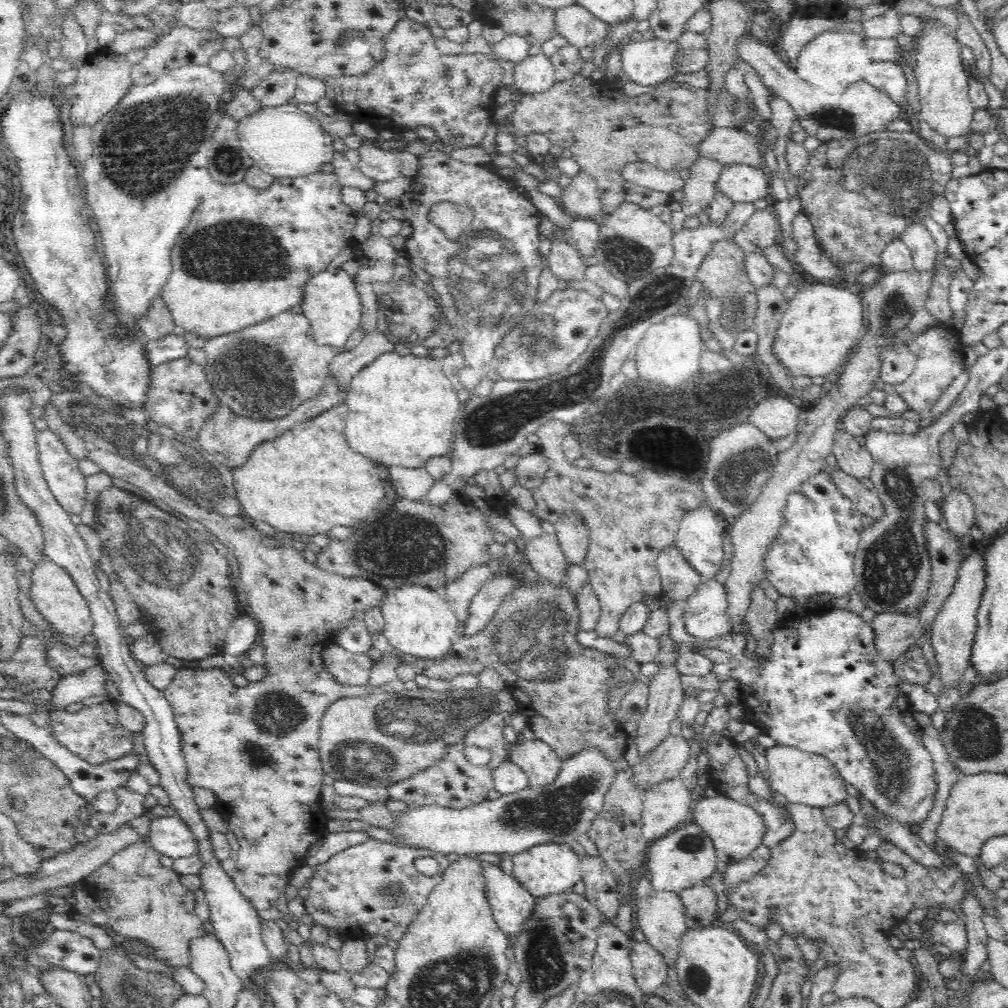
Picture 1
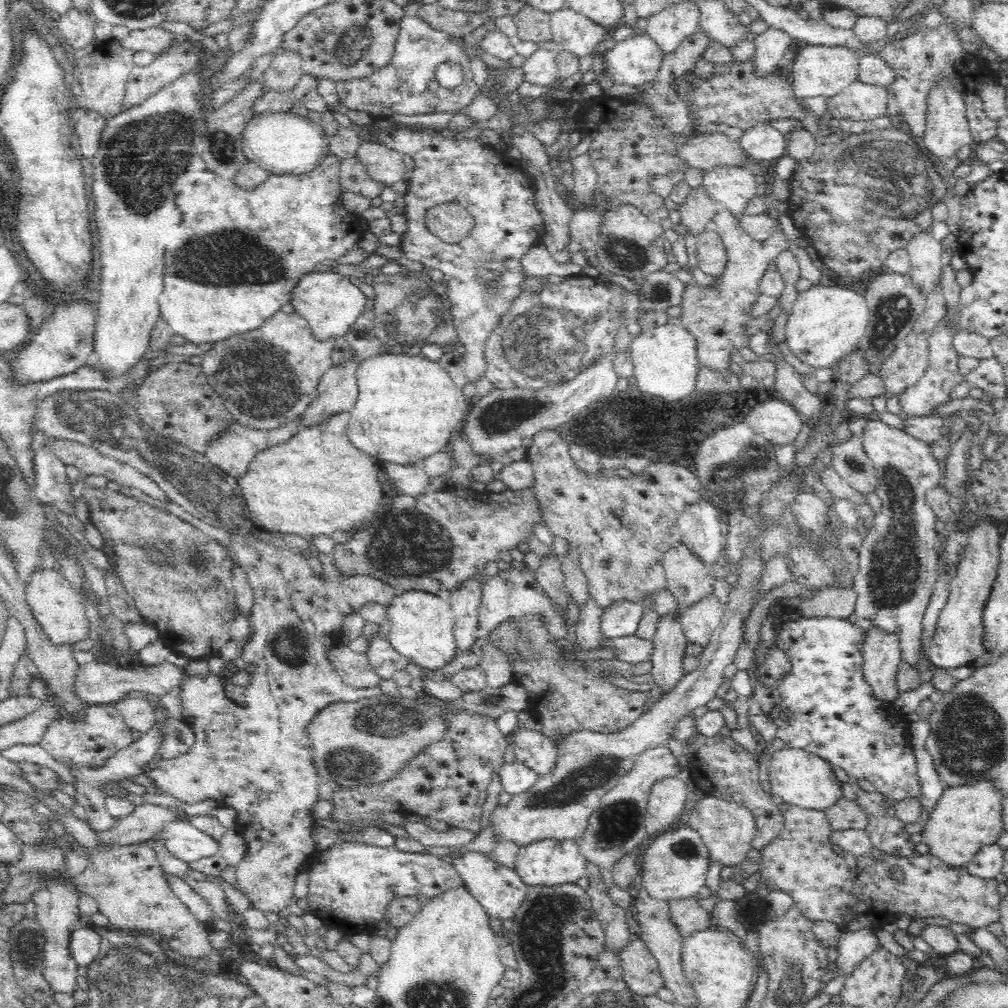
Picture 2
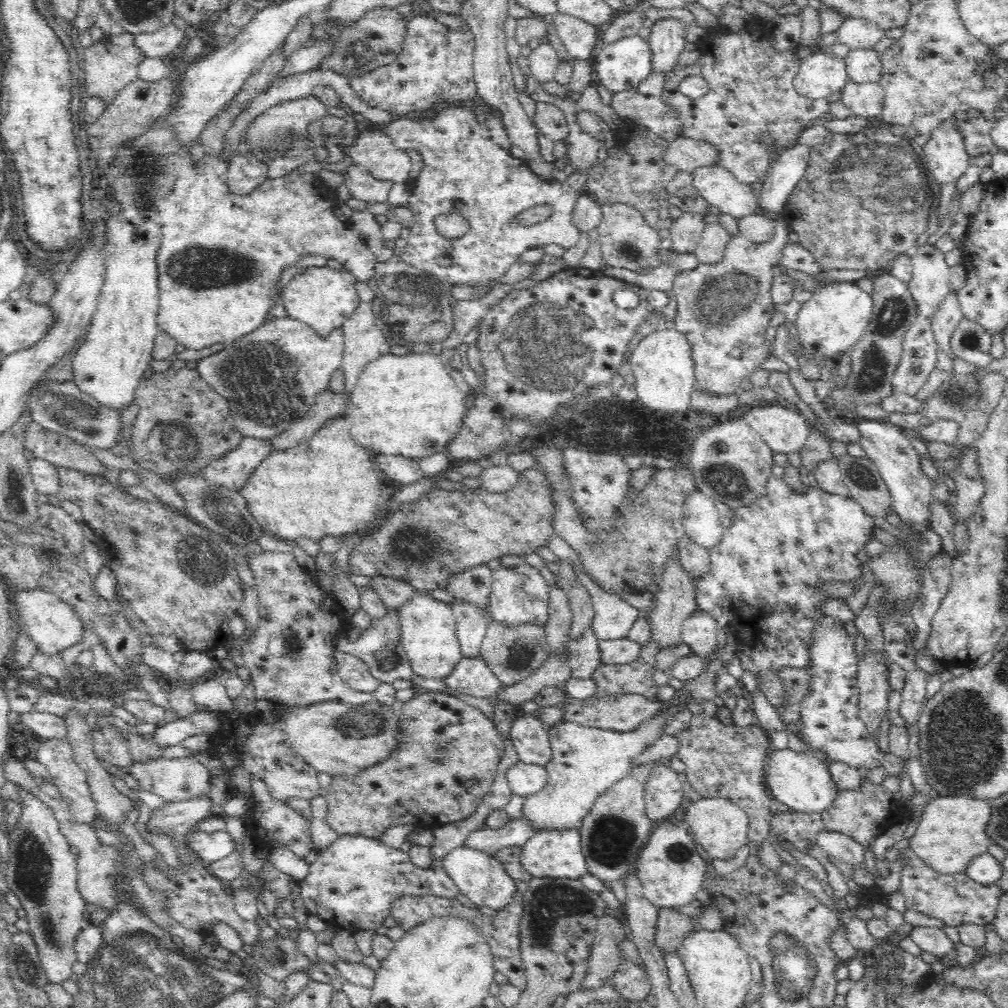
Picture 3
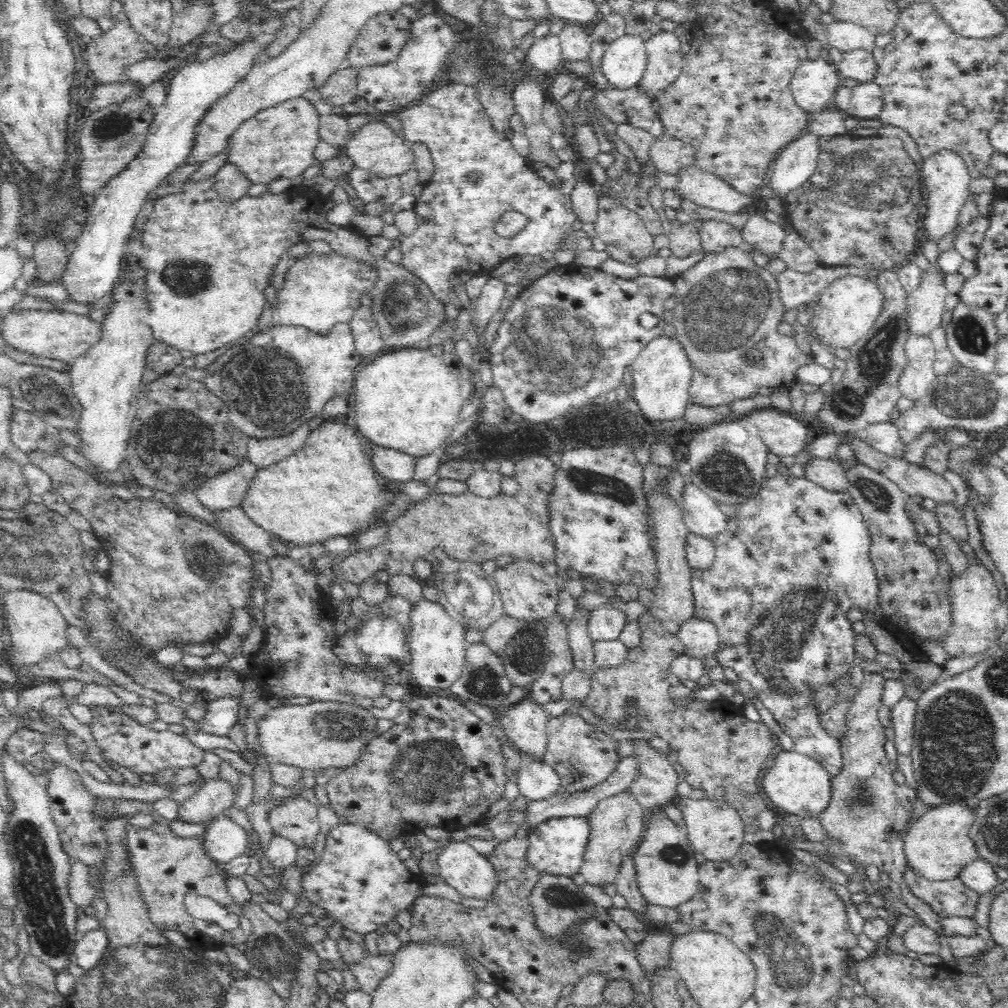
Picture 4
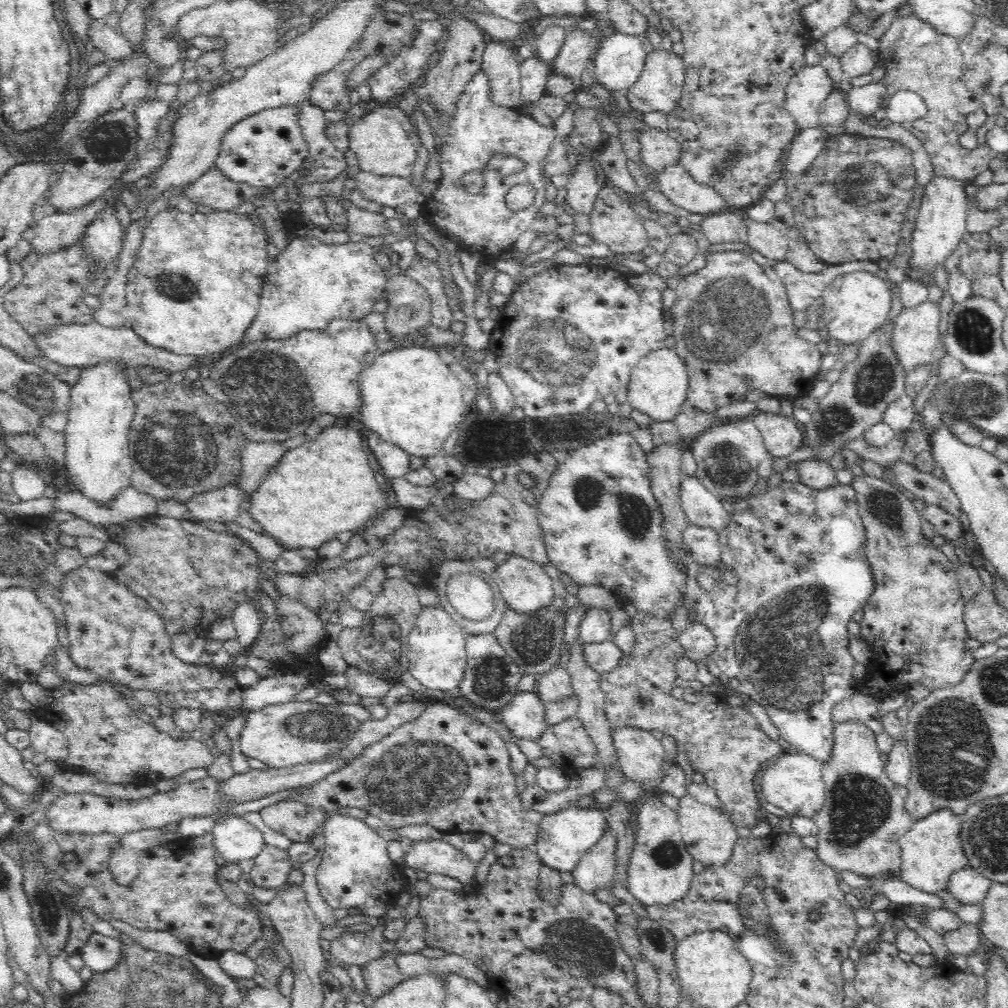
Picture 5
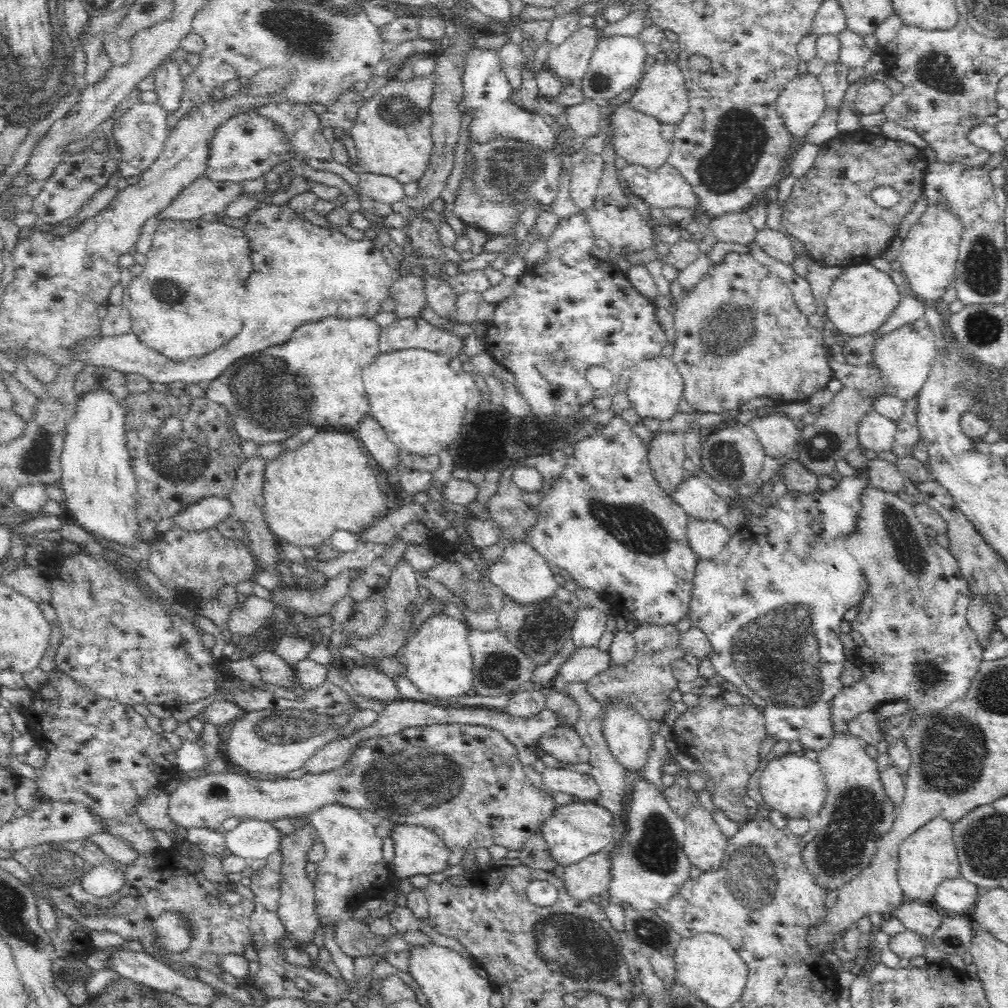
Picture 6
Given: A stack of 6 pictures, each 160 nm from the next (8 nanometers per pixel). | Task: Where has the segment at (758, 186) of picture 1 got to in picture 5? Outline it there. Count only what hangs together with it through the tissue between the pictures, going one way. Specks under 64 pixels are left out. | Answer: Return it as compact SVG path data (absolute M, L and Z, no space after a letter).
M679 162L658 172L654 191L662 193L669 204L682 206L692 213L713 214L730 209L730 203L713 186L699 183Z

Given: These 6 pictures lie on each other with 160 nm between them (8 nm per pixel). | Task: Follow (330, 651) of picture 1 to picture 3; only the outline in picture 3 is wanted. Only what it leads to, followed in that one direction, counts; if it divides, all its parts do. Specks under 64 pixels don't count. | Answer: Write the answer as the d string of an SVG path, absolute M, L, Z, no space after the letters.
M335 650L333 657L338 674L350 688L362 693L373 693L378 688L381 680L370 672L368 665L360 657L341 650Z

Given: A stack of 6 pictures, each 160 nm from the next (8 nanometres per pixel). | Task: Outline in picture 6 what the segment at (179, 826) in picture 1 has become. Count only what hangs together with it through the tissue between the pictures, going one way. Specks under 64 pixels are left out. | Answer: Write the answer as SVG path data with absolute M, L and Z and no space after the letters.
M245 819L224 834L224 845L226 853L253 862L274 854L281 848L282 839L271 822Z

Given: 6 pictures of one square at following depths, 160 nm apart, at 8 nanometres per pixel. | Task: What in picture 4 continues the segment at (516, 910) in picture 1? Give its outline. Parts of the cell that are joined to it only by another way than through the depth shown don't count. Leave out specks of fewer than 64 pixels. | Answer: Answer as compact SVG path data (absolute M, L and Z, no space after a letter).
M454 842L446 848L438 858L440 868L440 879L450 886L456 888L461 896L468 900L470 898L480 898L491 902L494 892L498 890L500 880L498 872L494 869L492 862L482 854L478 854L470 844L466 842Z

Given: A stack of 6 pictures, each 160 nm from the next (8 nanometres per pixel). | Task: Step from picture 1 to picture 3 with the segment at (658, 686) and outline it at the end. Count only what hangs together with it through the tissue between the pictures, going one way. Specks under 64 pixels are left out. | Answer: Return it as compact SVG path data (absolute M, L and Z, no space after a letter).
M677 550L674 552L672 560L668 560L666 570L664 570L658 586L656 609L652 613L646 614L646 618L650 621L653 641L661 651L683 643L681 636L684 619L698 609L694 585L688 573L679 565Z

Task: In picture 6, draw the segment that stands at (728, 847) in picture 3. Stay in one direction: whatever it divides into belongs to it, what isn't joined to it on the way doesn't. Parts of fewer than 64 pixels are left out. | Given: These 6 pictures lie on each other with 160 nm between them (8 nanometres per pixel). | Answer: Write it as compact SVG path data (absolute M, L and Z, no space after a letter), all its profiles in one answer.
M674 776L674 783L692 794L692 804L683 818L685 823L683 852L691 865L698 867L702 872L718 870L722 865L729 839L714 822L710 810L700 804L697 793L691 790L687 778Z

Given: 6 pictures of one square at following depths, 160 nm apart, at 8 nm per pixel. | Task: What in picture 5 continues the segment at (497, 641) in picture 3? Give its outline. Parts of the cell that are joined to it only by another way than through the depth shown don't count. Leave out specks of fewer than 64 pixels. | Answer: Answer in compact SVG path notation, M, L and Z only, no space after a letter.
M507 607L502 609L502 618L492 633L524 675L541 676L554 663L559 662L560 649L565 638L565 619L566 615L551 608L532 614L518 614Z

